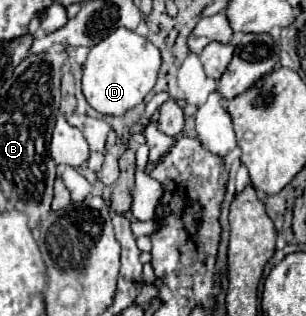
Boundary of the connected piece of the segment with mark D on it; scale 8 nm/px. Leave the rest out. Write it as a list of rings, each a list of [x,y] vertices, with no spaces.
[[[116,29],[114,33],[110,33],[110,37],[106,37],[106,41],[100,41],[94,49],[90,49],[82,75],[84,97],[98,113],[120,117],[140,105],[152,91],[158,79],[160,65],[162,61],[158,47],[130,29]]]

